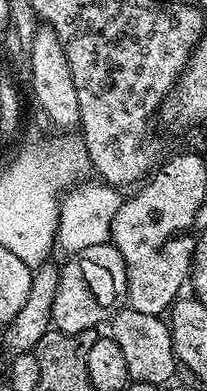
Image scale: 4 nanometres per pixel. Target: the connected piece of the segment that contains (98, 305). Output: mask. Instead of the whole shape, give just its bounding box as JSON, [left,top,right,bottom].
[52,243,127,333]

